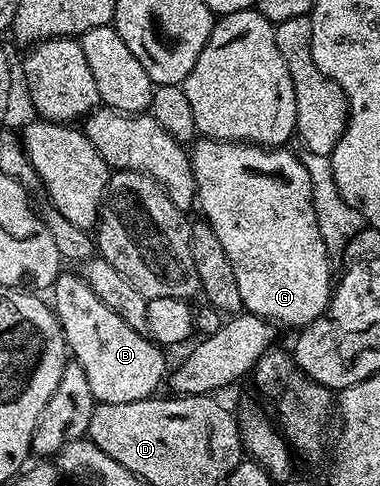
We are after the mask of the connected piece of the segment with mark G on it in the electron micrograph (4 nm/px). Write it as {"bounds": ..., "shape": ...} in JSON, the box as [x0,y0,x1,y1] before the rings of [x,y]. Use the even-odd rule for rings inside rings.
{"bounds":[189,137,333,328],"shape":[[[200,137],[190,147],[189,153],[191,167],[195,169],[195,196],[198,209],[203,209],[202,217],[211,225],[213,232],[217,232],[217,240],[221,240],[221,244],[225,247],[225,256],[229,256],[229,264],[233,264],[233,276],[237,280],[237,288],[241,291],[243,310],[246,313],[255,314],[259,318],[266,318],[268,322],[278,324],[280,327],[283,325],[304,328],[327,311],[333,291],[333,278],[331,280],[333,263],[322,242],[322,234],[318,230],[317,216],[314,214],[313,200],[311,199],[309,174],[305,170],[305,164],[302,163],[300,155],[295,152],[290,154],[289,151],[290,149],[287,148],[253,146],[250,142],[218,142],[216,138]]]}

